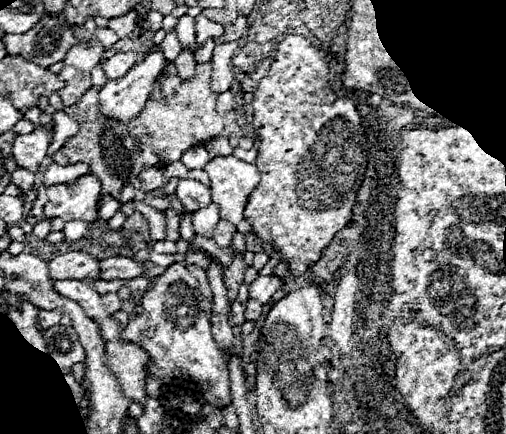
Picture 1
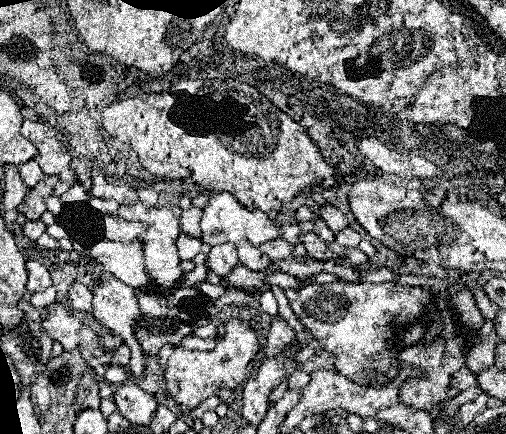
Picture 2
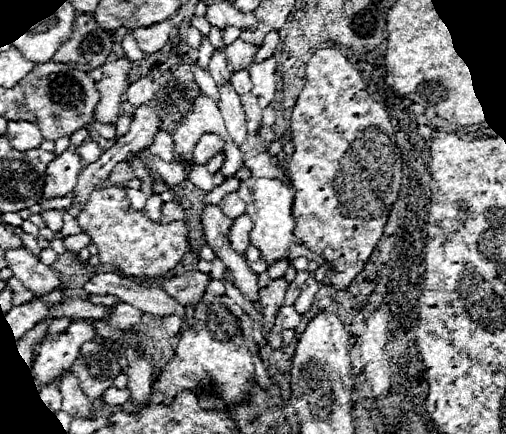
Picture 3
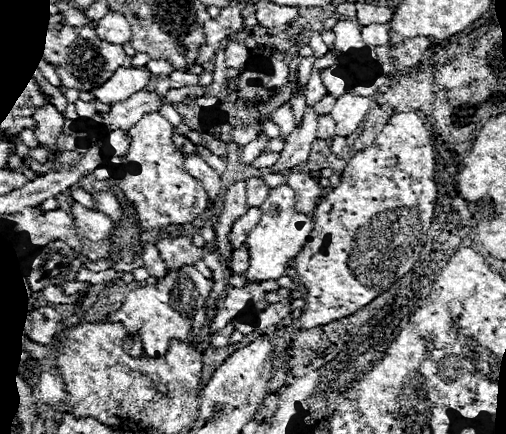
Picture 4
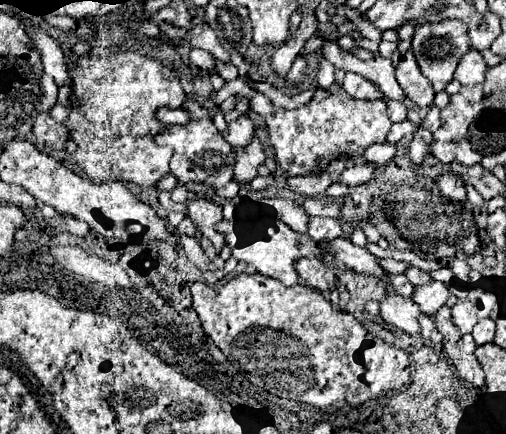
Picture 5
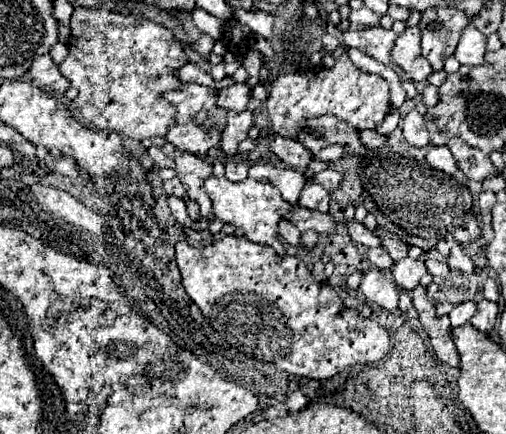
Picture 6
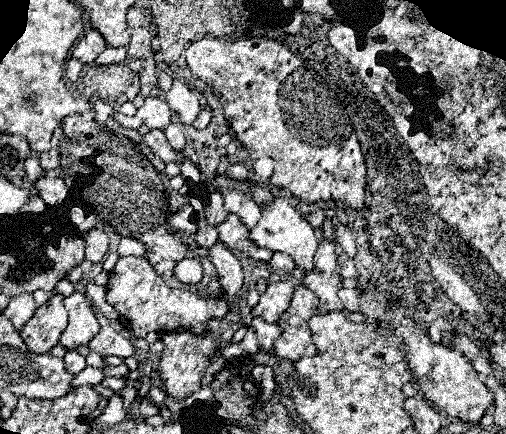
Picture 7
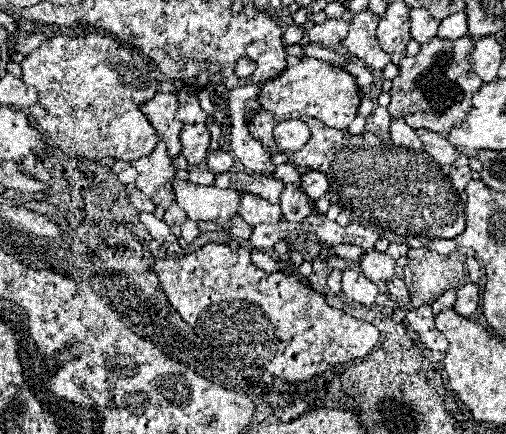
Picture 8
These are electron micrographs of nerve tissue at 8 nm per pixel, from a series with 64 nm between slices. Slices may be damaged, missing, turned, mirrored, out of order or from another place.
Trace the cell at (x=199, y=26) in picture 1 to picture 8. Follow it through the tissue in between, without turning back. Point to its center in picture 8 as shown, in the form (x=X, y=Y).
(x=378, y=267)

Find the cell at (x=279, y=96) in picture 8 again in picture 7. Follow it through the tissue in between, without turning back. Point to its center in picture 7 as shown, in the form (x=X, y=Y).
(x=142, y=299)

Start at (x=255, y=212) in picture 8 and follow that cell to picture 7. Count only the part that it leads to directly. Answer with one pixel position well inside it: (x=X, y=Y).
(x=234, y=201)

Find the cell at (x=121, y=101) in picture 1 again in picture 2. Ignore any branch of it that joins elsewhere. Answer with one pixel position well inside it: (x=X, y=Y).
(x=114, y=304)

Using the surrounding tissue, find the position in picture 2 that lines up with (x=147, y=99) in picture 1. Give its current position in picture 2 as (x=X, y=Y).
(x=116, y=276)

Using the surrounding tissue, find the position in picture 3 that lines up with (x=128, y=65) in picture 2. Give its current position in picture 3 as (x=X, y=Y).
(x=381, y=55)

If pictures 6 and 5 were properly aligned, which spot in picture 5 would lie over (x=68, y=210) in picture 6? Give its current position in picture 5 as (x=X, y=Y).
(x=80, y=263)

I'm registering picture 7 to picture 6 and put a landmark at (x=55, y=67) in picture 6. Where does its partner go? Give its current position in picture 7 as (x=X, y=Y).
(x=417, y=417)

